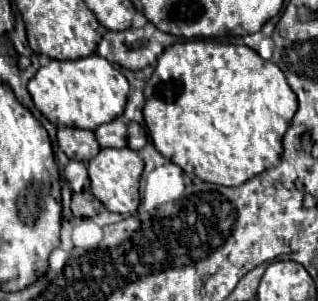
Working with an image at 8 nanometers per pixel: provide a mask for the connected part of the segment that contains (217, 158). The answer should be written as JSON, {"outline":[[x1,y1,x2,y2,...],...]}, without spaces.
{"outline":[[190,39,166,48,146,82,144,96,144,120,156,150,186,174,220,186,240,186,252,176,276,166,282,158,282,138,298,110,296,94,274,62,260,58,248,46,213,39]]}

